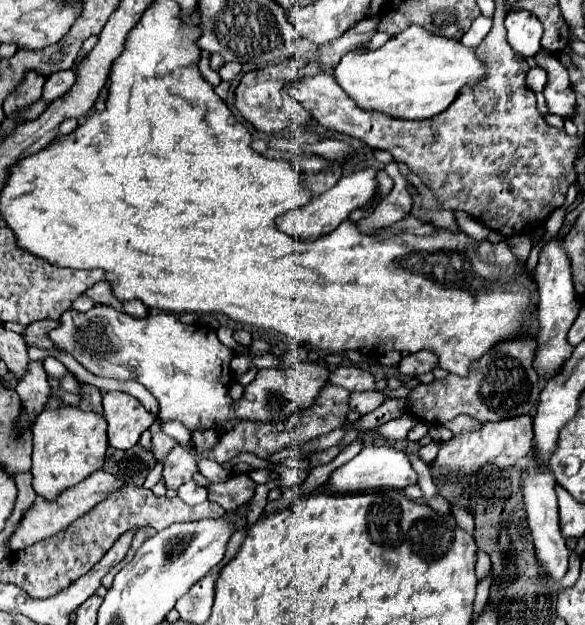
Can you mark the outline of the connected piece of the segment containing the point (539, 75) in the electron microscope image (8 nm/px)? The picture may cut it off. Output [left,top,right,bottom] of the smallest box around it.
[526,67,548,91]

